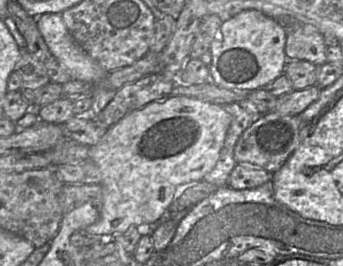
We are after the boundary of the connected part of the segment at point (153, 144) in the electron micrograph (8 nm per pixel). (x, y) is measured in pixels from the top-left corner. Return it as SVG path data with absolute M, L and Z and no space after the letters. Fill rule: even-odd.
M169 95L132 111L111 126L102 139L90 147L90 160L102 174L103 202L99 208L99 219L87 226L85 233L114 236L162 218L181 191L204 179L215 167L230 124L231 115L222 105L188 96Z

